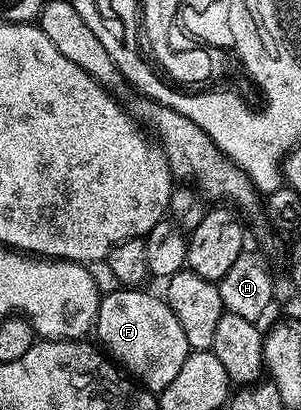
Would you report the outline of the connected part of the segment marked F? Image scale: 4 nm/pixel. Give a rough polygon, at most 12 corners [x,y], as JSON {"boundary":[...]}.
{"boundary":[[163,297],[100,300],[103,349],[156,394],[192,351]]}

